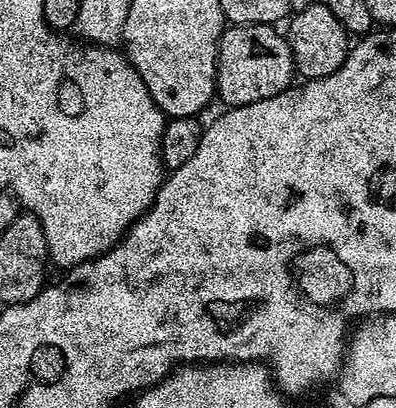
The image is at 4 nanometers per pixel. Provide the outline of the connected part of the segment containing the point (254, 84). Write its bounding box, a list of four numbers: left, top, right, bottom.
[216,23,294,107]

